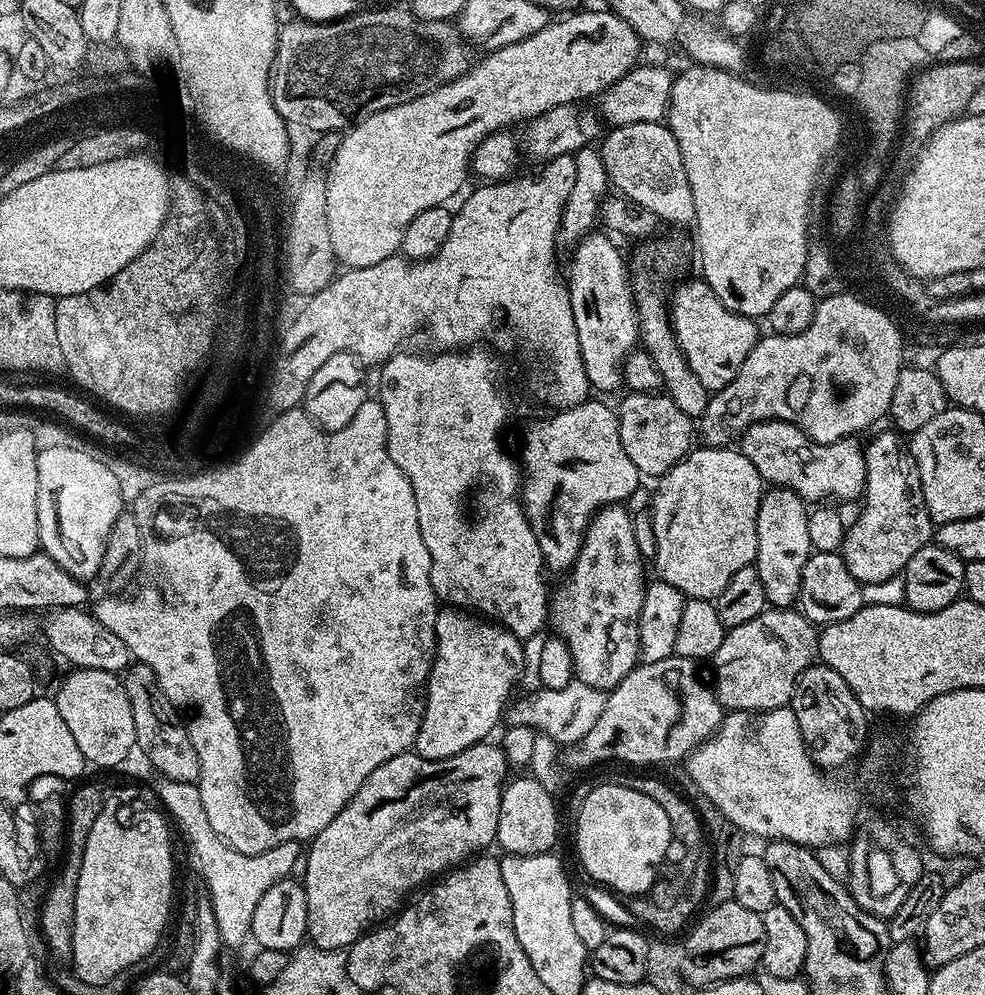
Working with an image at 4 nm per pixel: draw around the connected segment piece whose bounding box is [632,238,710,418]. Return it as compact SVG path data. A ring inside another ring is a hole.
M652 238L639 245L641 246L640 265L634 268L632 290L636 298L636 313L640 319L639 343L642 345L643 351L648 352L650 358L654 358L654 364L658 366L658 374L662 374L662 378L664 379L664 388L666 389L667 395L671 396L672 401L688 416L699 418L706 410L710 394L706 390L706 386L702 386L702 382L698 382L698 374L694 374L694 370L690 370L690 366L682 354L680 344L676 340L675 334L672 332L670 304L666 299L666 292L664 296L664 280L670 279L671 276L678 275L688 264L688 248L680 240L658 239L659 238Z

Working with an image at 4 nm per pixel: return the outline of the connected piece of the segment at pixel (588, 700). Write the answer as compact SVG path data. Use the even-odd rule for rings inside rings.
M573 679L572 683L562 686L562 690L541 687L539 691L517 704L515 701L507 709L506 720L509 725L532 727L537 733L544 735L545 732L554 743L569 746L588 735L602 715L605 693L594 686L586 686L586 682L581 680Z

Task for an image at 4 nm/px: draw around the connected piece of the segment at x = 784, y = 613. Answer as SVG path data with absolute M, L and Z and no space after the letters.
M792 608L766 610L758 618L725 631L722 646L718 646L710 661L711 683L725 709L769 712L791 705L798 678L817 656L818 628L803 612Z

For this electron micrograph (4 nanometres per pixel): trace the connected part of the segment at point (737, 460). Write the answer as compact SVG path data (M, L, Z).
M696 446L689 451L683 460L676 463L669 472L665 472L663 476L659 477L655 484L656 492L654 488L650 496L650 511L652 513L652 525L654 526L654 542L656 543L656 554L654 557L654 563L656 563L655 575L659 579L666 581L670 586L674 586L676 590L689 600L715 601L716 596L722 594L722 589L725 588L726 582L730 582L730 578L734 578L734 574L738 574L738 570L742 570L745 566L755 561L756 551L758 550L758 506L766 491L765 480L758 474L754 462L750 462L750 458L746 458L746 454L735 447L710 448L707 446Z

